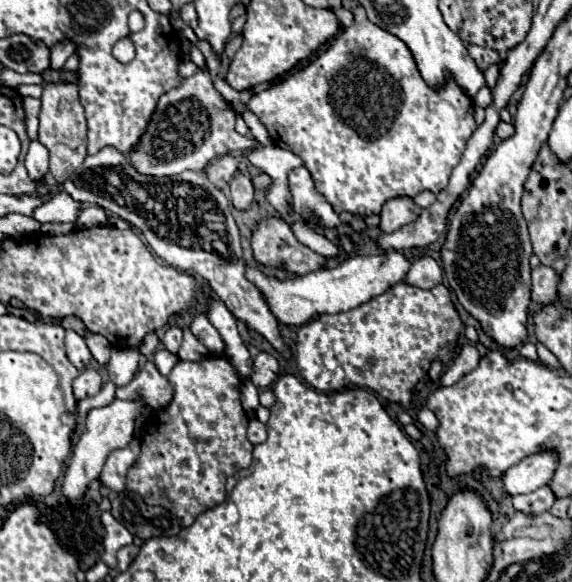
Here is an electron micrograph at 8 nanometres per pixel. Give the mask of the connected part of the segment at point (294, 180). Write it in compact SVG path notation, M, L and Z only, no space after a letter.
M298 167L288 173L288 189L292 195L292 209L288 209L290 213L298 213L308 225L316 217L318 225L324 229L334 229L340 225L332 205L324 199L324 195L316 193L314 179L306 167Z

